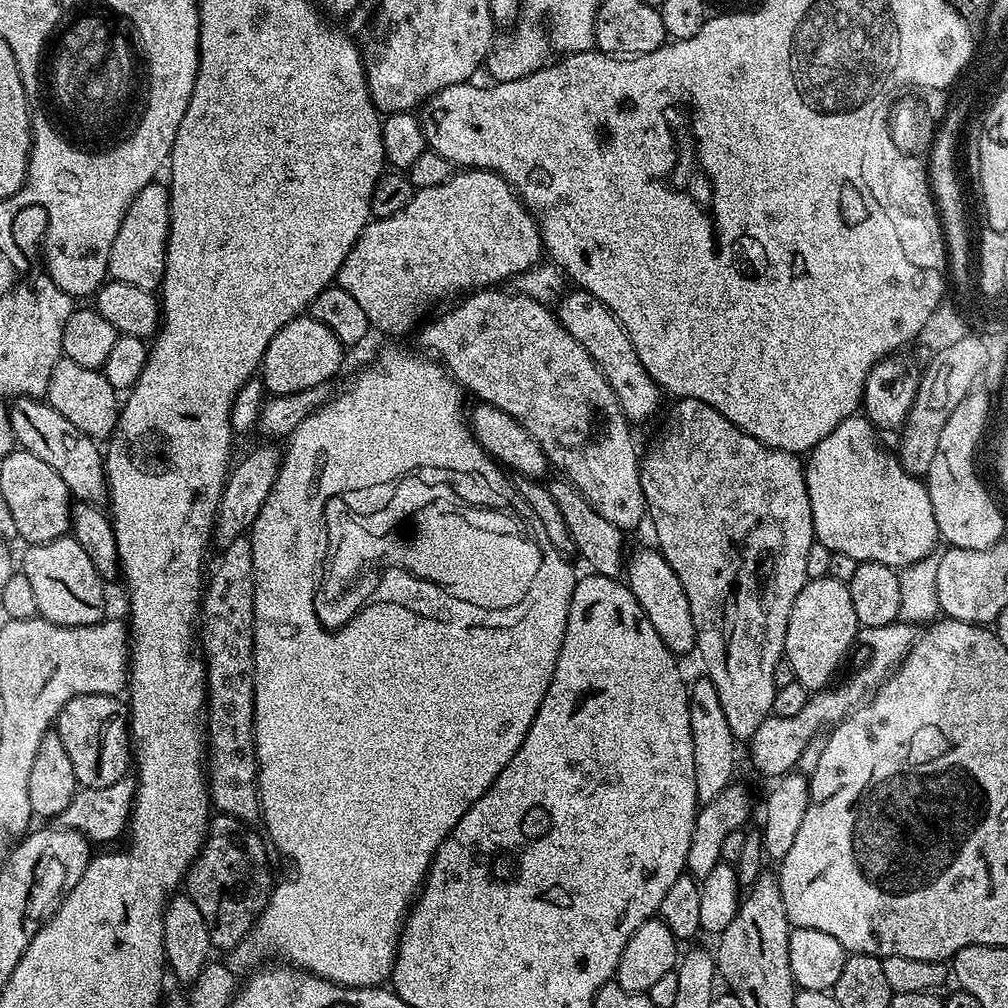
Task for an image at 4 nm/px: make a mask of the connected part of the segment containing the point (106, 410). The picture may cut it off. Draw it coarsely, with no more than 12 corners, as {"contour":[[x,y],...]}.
{"contour":[[57,359],[46,393],[97,442],[116,431],[121,401],[103,371]]}

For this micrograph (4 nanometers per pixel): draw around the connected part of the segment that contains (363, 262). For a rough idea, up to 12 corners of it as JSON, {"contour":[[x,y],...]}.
{"contour":[[460,170],[365,224],[335,283],[375,331],[535,265],[537,221]]}

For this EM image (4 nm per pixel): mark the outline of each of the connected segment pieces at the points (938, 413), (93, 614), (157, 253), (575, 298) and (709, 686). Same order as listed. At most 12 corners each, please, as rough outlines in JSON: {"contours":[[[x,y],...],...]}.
{"contours":[[[969,334],[920,372],[898,459],[927,477],[954,406],[977,387],[987,343]],[[71,535],[23,549],[37,613],[105,619],[105,581]],[[160,182],[130,202],[109,277],[147,292],[164,279],[172,198]],[[565,291],[560,324],[589,352],[629,421],[662,389],[594,294]],[[691,681],[696,799],[733,783],[738,741],[714,682]]]}

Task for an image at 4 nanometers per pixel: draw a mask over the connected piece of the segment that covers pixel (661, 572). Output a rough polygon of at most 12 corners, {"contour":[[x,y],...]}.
{"contour":[[655,547],[631,553],[626,583],[658,638],[683,658],[694,614]]}

